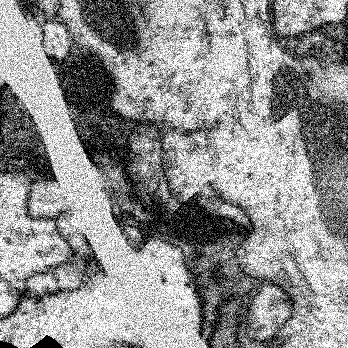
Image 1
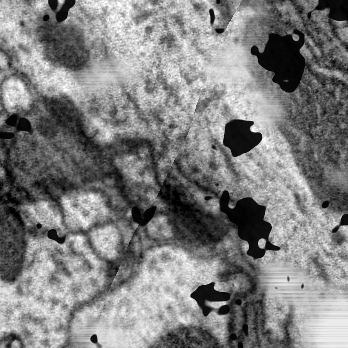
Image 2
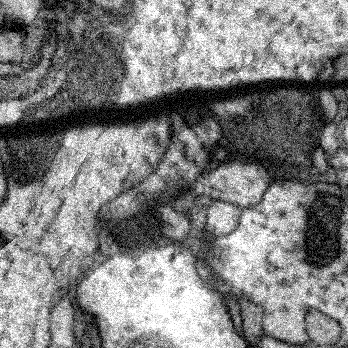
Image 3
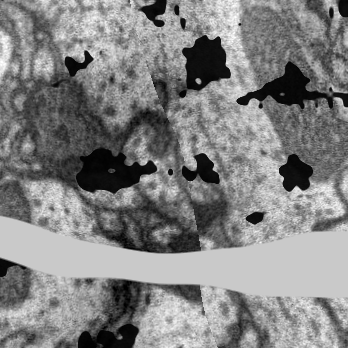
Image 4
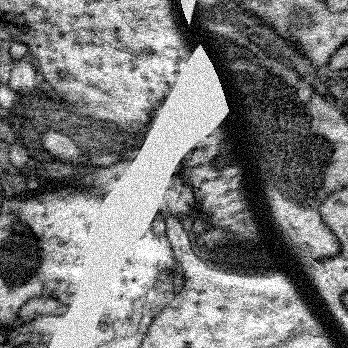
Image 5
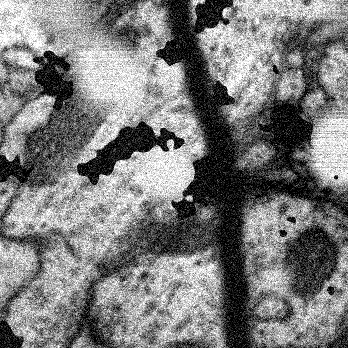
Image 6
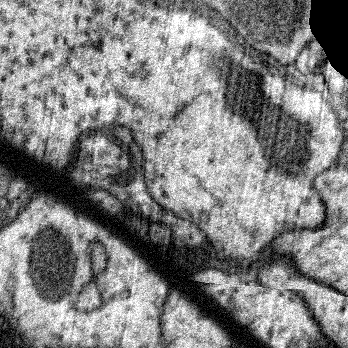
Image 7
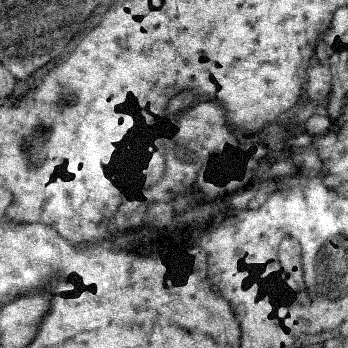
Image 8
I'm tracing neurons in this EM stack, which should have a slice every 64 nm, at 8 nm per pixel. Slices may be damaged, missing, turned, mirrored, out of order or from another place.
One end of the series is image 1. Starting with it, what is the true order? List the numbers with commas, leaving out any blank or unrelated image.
1, 2, 3, 4, 5, 6, 7, 8

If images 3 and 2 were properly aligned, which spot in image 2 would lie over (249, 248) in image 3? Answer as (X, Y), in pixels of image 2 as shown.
(79, 268)

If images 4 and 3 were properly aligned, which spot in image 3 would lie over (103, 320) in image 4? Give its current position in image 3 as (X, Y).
(224, 278)

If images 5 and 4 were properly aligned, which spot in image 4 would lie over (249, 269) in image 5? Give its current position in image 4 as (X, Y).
(191, 291)

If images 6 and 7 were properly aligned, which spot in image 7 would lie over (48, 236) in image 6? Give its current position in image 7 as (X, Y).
(285, 239)

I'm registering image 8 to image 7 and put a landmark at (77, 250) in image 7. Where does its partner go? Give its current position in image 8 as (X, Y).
(312, 252)

